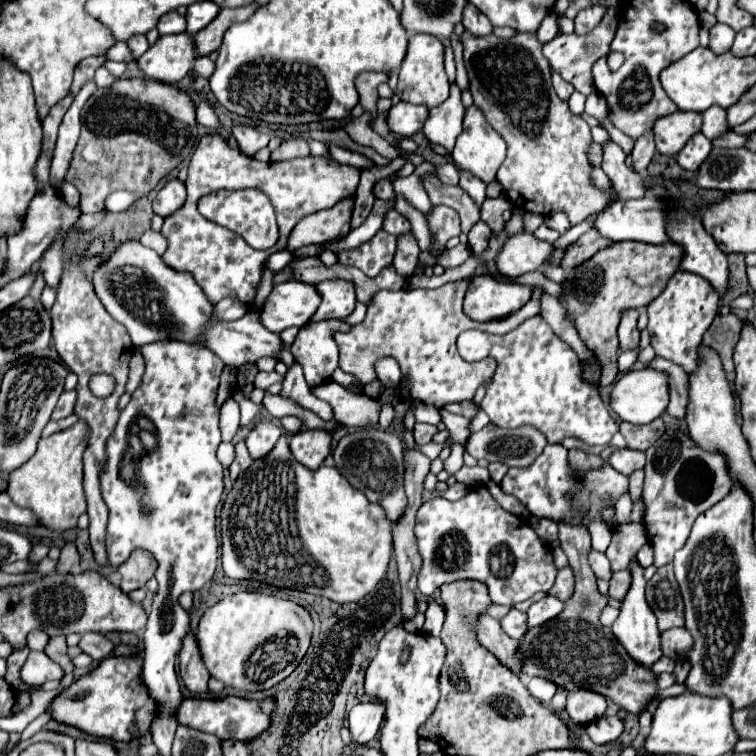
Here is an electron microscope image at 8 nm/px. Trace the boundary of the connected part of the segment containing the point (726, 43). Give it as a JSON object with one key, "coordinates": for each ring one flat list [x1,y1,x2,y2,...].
{"coordinates":[[716,23,712,29,710,29,710,49,714,51,714,53,724,53,724,51,730,51,730,47,732,47,732,41,734,41,734,31,728,27,728,25,724,25,724,23]]}

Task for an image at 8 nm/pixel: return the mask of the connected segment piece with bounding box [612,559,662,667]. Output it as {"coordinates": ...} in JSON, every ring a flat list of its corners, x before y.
{"coordinates":[[632,559,628,569,632,573,632,585,630,585,622,605,620,605,620,615,612,625,612,633,624,645,624,649,630,653,630,657,634,661,638,661,644,667,650,667,662,655,662,651,660,651,660,629,656,625,656,615,652,613,652,609,650,609,650,605,646,603,646,597,644,597,644,589,646,589,644,567,640,567,640,563,636,559]]}

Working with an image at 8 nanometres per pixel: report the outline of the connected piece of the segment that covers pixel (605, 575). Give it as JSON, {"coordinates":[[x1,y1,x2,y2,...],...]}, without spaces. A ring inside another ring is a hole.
{"coordinates":[[590,549,590,553,588,553,588,563,592,565,592,571,598,575,598,577,602,577,602,579,610,579,610,561,608,561,608,557,604,555,604,553,600,553,600,551,596,551,596,549]]}

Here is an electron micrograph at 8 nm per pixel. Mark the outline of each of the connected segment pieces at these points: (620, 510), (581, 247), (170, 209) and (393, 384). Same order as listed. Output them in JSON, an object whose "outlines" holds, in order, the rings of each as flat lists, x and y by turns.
{"outlines":[[[629,492,623,494,617,501,615,507,616,507,617,519,620,525,630,523,630,513,632,509,632,504,633,503,630,498]],[[596,229,592,233,584,233,578,241,574,241,570,245,570,249,568,249,568,253,566,253,564,261,562,261,562,267,564,269,574,269,576,265,582,265,590,257,594,257,596,251,600,251,600,249,604,249,608,245,612,245,612,241,608,241,606,237,600,237,596,233]],[[172,177,164,183,164,187,158,191,156,199,154,199,154,213,160,217,168,217,172,215,176,209,180,209,186,201,186,185,178,179]],[[380,357,376,363,374,363,374,369,376,369,376,375,378,379,390,387,390,389,396,389,398,387,398,381,400,381,400,365,394,357]]]}

